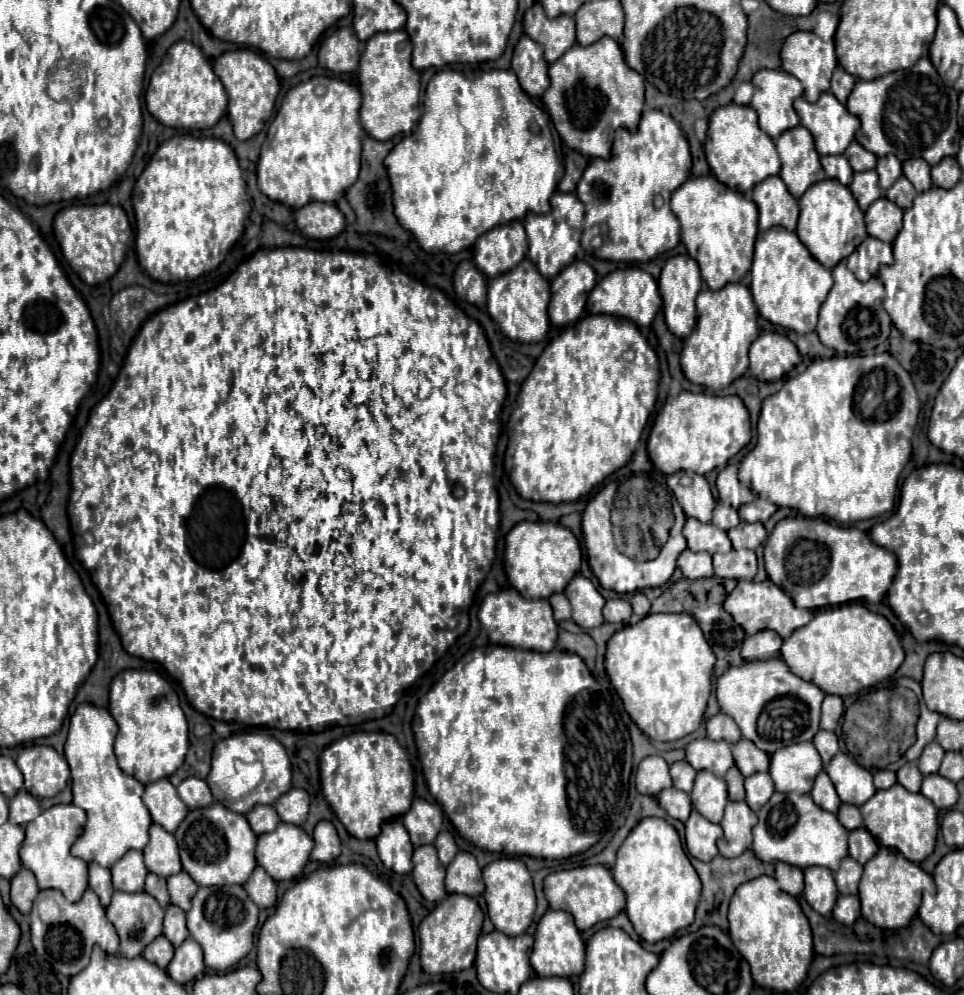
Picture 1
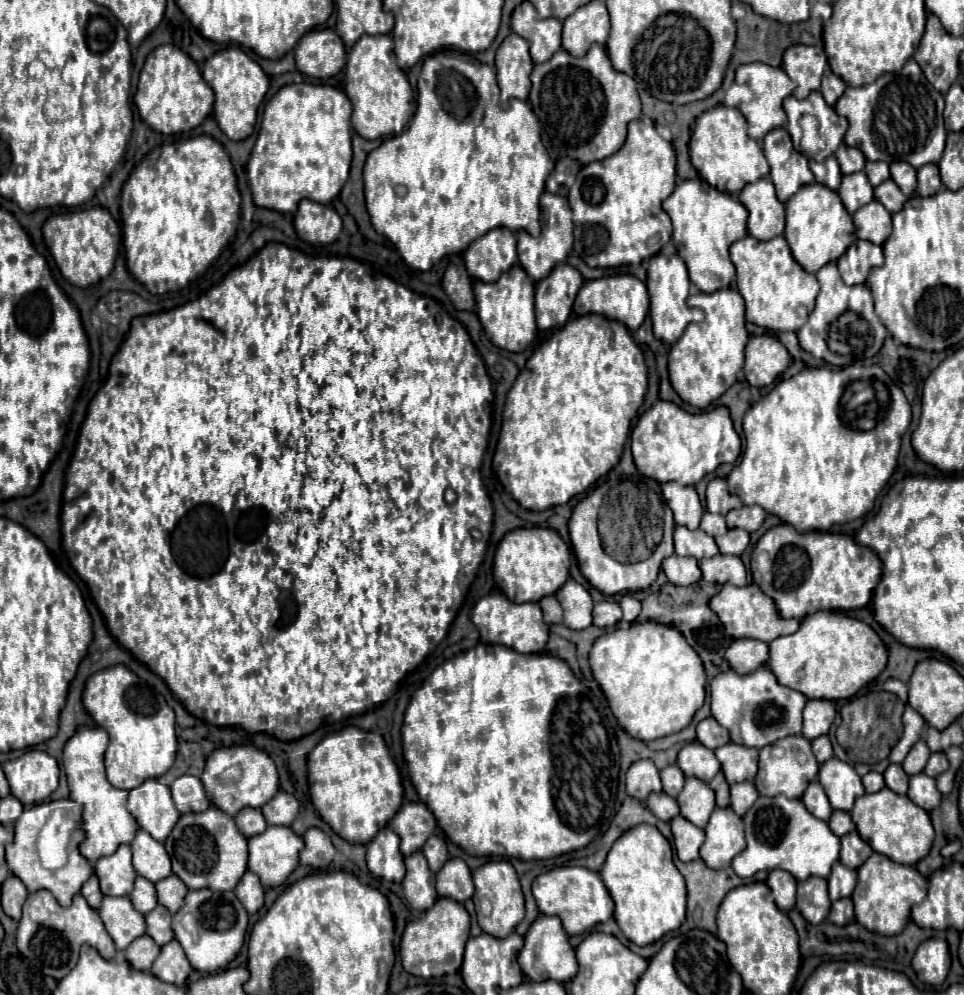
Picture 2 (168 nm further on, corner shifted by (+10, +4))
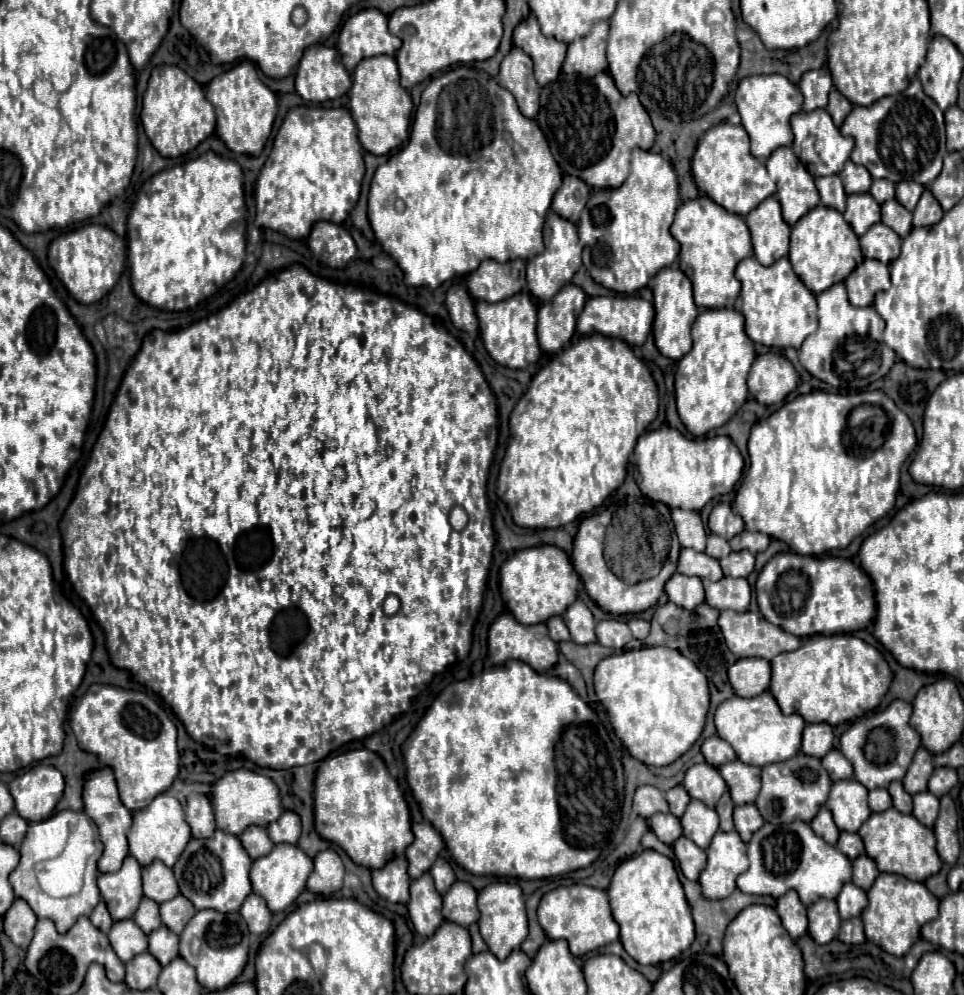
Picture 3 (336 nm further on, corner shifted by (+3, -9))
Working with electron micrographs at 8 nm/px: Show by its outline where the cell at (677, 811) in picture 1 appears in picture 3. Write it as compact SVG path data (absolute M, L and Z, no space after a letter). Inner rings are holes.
M654 814L648 820L650 830L658 836L658 840L662 840L664 844L672 846L680 836L682 836L682 826L680 820L674 814Z

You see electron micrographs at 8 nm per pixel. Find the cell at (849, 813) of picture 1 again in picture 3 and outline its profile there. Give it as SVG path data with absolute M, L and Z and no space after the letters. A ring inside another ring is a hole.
M842 832L840 834L840 840L838 840L836 848L842 850L842 854L846 854L850 860L858 858L858 854L864 854L862 838L858 834L850 834L850 832Z

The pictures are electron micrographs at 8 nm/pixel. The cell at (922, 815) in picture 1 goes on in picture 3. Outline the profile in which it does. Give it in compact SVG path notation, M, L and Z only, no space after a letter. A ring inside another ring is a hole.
M888 808L878 814L870 814L870 818L858 830L860 838L866 846L866 856L870 856L880 872L902 874L910 880L924 882L926 878L938 874L942 868L942 858L936 852L936 836L930 828L922 826L914 816L902 814L894 808Z

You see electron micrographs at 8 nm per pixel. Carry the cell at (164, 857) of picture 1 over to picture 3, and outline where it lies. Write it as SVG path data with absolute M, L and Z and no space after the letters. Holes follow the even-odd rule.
M154 862L142 870L142 890L144 896L162 904L178 896L178 884L174 872L162 862Z

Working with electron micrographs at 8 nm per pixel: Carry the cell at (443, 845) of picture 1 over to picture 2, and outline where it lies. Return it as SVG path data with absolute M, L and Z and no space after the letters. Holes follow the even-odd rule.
M431 835L429 839L427 839L427 845L423 845L423 855L427 857L427 861L429 861L429 869L431 871L439 871L441 869L441 865L447 861L447 847L445 847L445 841L439 837L439 835Z

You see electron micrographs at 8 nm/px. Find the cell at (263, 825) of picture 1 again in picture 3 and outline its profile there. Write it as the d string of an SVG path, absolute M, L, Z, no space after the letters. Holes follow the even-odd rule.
M250 826L246 828L240 836L240 842L244 846L244 850L250 854L250 858L262 858L262 854L270 854L272 850L272 840L268 838L268 832L266 828L260 828L260 826Z

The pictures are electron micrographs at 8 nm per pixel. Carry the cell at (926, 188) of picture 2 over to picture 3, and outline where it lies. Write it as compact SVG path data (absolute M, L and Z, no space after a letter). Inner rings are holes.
M926 190L914 210L914 226L934 226L936 222L940 222L944 216L944 210L940 208L938 200L930 194L930 190Z

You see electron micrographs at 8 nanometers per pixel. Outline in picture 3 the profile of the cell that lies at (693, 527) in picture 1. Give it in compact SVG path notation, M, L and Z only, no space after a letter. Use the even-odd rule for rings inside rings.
M684 548L680 552L678 560L678 572L686 576L698 576L698 578L710 578L712 582L722 578L722 568L716 558L710 558L708 554L694 552L690 548Z

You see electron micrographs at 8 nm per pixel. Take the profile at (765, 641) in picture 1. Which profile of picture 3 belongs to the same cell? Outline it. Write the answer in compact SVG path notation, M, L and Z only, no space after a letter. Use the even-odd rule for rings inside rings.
M742 658L728 668L728 680L740 698L754 698L770 684L770 662L762 658Z

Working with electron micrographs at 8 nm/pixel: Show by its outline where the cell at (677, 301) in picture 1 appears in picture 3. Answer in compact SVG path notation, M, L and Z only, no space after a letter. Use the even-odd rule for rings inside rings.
M662 268L656 276L654 276L654 342L656 348L660 350L662 356L672 358L672 360L680 360L684 354L690 352L692 348L692 338L690 338L690 328L694 324L694 318L698 314L698 308L694 304L692 298L692 284L686 278L686 274L678 268Z

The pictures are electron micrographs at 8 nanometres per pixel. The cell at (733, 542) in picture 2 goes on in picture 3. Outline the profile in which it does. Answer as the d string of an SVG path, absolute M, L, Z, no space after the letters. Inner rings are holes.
M748 550L730 552L726 558L720 558L720 566L724 570L724 576L746 578L754 570L754 556Z

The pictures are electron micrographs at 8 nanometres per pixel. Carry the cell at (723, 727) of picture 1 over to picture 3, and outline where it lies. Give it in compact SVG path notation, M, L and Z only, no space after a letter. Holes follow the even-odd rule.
M720 736L706 738L704 744L702 744L702 754L704 754L706 762L708 762L710 766L714 766L714 768L720 768L722 764L736 760L734 748L732 748L726 740L722 740Z

